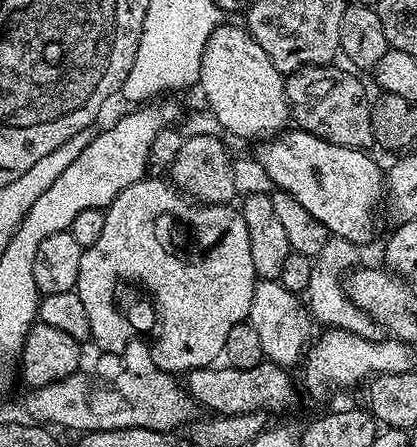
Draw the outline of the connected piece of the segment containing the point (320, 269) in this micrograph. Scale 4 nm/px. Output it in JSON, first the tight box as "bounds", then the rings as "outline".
{"bounds":[305,234,379,340],"outline":[[[330,234],[324,247],[314,258],[311,280],[306,289],[305,297],[308,312],[318,324],[320,322],[323,327],[347,330],[351,334],[357,334],[367,340],[374,340],[378,336],[379,327],[369,314],[363,312],[349,298],[342,281],[343,277],[339,275],[345,267],[350,266],[349,268],[352,268],[356,264],[354,261],[355,256],[359,253],[358,249],[360,248],[354,242],[345,239],[343,236]]]}

